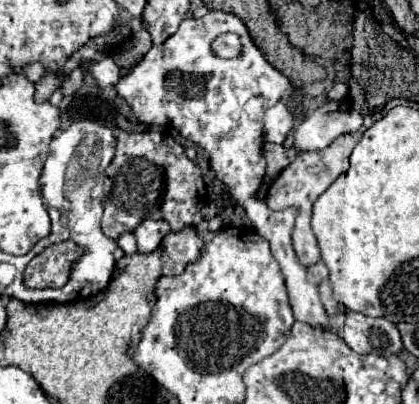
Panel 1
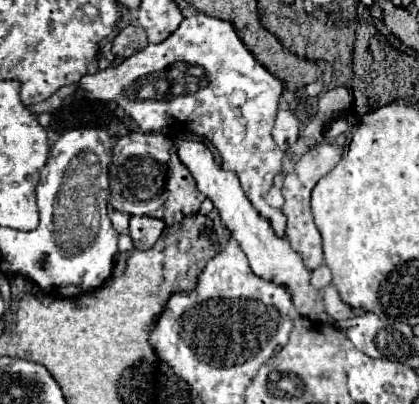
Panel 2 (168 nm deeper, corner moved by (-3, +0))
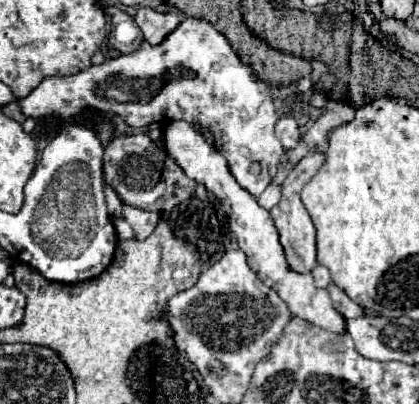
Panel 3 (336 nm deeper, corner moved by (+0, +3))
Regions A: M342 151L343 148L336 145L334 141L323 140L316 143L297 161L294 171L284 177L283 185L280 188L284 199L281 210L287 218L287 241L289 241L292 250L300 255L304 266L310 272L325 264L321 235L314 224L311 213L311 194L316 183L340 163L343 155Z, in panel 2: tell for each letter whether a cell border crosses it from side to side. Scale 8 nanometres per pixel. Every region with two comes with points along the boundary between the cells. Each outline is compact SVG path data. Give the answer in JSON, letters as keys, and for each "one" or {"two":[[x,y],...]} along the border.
{"A":"one"}

